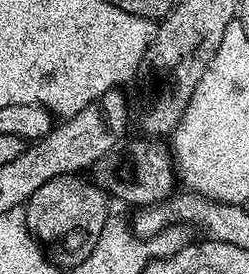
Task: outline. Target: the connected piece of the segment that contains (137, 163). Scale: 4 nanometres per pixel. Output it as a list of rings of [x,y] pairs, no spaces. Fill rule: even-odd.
[[[142,140],[146,142],[130,142],[119,145],[117,150],[106,154],[92,167],[93,185],[105,190],[111,199],[119,198],[133,208],[156,206],[166,201],[175,193],[176,167],[172,150],[162,140]],[[130,142],[130,143],[129,143]],[[127,145],[127,146],[126,146]]]

